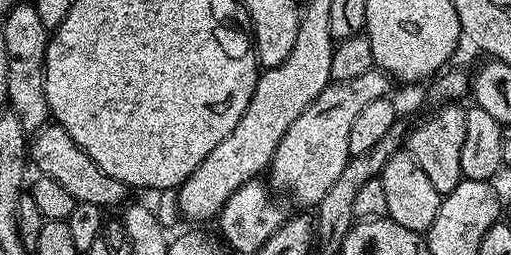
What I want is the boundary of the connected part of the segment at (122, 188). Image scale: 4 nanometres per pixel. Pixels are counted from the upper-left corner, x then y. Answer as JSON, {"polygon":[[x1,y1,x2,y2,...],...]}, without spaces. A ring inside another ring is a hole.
{"polygon":[[49,124,31,139,30,158,35,169,37,166,43,177,58,180,58,184,62,184,62,188,66,188,66,192,74,196,76,203,85,202,109,208,108,206,116,205,119,207,129,201,129,186,122,180,114,180,114,176,102,172,102,168,98,168,98,164,94,164,94,160,90,160,90,156,86,156,86,152,78,148,78,144,74,144,70,132,66,132,61,126]]}

